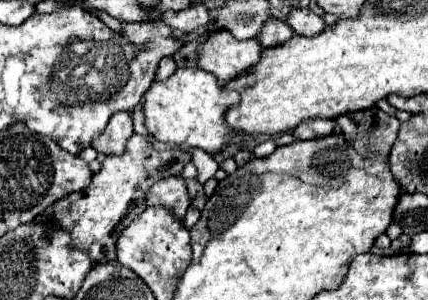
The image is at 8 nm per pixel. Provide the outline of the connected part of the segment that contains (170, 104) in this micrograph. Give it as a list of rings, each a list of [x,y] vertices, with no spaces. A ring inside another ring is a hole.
[[[197,67],[177,69],[163,83],[155,79],[141,99],[145,127],[155,139],[165,143],[201,147],[207,153],[221,151],[227,143],[231,143],[239,135],[225,123],[225,111],[233,107],[237,101],[239,101],[237,91],[223,91],[211,73]]]

